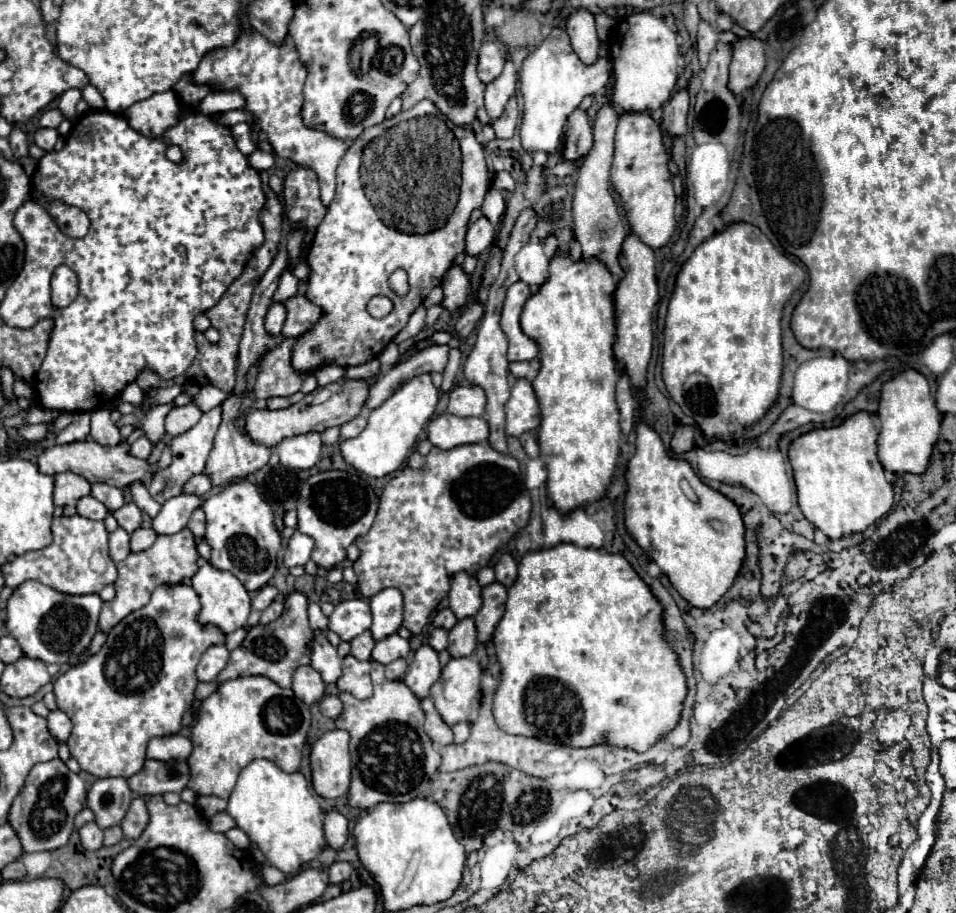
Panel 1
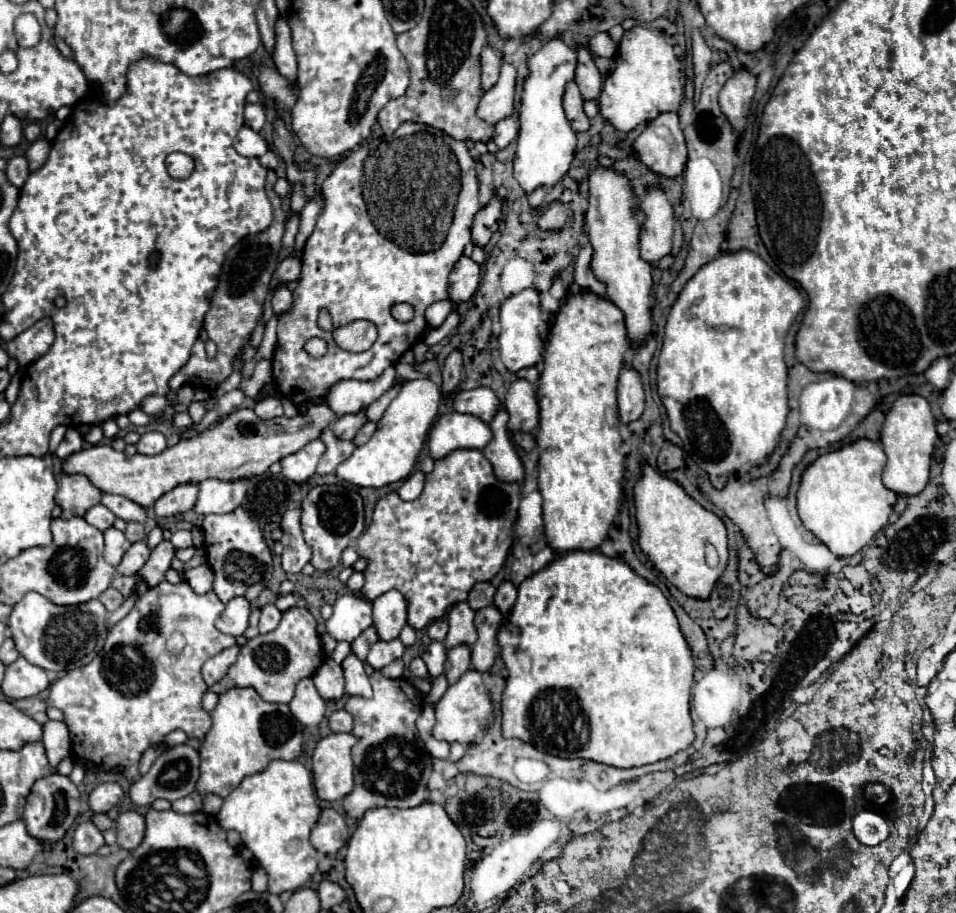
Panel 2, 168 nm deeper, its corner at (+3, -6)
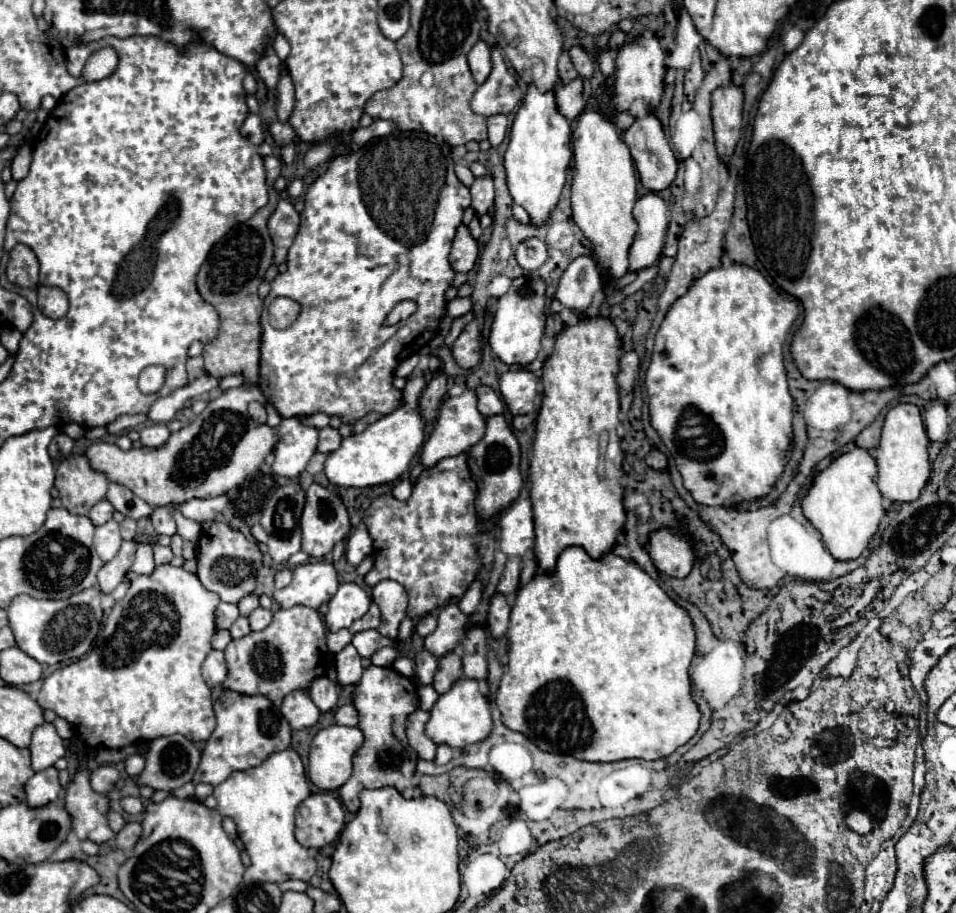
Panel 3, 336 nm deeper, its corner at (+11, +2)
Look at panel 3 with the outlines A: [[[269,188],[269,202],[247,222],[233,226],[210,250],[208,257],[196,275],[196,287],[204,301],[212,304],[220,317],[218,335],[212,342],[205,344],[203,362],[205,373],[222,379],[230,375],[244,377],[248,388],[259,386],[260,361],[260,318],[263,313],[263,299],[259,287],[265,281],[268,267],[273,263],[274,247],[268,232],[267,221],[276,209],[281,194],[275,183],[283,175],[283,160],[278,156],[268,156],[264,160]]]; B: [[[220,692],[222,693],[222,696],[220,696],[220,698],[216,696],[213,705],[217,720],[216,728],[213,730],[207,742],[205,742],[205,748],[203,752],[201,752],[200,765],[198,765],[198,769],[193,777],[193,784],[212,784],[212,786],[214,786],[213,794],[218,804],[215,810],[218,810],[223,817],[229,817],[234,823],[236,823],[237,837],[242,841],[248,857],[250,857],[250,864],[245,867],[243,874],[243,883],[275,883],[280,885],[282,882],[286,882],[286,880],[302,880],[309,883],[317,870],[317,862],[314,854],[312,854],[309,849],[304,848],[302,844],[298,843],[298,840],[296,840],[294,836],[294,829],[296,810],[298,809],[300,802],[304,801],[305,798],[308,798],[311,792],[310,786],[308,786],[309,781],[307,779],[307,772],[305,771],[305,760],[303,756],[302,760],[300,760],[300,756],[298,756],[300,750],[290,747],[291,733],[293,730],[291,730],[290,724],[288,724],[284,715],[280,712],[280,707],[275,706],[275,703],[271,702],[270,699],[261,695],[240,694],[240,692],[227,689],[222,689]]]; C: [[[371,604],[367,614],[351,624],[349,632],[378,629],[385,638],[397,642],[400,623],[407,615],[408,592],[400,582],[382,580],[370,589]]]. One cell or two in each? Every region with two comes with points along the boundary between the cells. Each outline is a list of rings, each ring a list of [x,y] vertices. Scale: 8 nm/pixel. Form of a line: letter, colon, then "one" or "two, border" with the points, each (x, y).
A: one
B: two, border (289, 747), (280, 751), (274, 751), (258, 765), (232, 771), (214, 787)
C: two, border (372, 601), (380, 610), (378, 628)

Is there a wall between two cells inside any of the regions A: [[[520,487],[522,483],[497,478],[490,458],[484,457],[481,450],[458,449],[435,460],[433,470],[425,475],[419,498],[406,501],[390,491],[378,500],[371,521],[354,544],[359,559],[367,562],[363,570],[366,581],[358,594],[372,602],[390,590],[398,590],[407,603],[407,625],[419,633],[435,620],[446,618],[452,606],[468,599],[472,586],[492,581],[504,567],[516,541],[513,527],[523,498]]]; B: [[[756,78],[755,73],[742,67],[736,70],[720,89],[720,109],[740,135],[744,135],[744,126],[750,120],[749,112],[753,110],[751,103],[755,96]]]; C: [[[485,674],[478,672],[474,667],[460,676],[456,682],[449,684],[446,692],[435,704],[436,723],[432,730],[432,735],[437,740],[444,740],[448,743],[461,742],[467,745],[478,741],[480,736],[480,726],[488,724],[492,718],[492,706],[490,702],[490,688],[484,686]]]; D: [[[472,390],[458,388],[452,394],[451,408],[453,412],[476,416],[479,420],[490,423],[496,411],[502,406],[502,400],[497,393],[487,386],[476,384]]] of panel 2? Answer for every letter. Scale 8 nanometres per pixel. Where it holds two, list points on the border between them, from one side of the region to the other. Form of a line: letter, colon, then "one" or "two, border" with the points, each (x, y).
A: one
B: one
C: one
D: one

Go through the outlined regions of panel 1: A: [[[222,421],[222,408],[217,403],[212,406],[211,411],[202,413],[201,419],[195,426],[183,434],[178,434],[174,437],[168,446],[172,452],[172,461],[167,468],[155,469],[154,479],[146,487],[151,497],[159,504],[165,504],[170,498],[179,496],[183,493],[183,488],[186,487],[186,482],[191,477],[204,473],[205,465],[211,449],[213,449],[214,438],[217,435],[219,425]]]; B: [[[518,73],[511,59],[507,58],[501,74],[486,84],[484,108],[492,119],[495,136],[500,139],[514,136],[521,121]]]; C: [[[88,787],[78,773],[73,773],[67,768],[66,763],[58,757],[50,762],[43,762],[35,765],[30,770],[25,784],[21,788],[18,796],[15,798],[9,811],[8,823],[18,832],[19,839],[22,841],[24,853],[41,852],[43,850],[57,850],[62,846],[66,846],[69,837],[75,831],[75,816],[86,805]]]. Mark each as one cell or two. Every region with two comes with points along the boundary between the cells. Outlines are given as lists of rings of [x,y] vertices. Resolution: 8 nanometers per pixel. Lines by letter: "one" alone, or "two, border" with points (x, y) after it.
A: one
B: two, border (516, 96), (514, 95), (505, 104), (502, 112), (492, 120)
C: one

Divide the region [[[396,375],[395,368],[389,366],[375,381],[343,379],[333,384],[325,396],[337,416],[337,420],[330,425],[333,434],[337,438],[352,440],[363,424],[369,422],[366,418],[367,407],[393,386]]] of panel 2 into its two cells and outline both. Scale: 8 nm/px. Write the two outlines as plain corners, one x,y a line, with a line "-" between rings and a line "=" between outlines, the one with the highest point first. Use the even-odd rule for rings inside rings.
393,366
383,370
375,381
360,381
355,379
343,379
330,387
325,396
327,404
335,412
336,416
354,414
367,408
376,402
396,379
396,370
=
362,408
362,410
354,414
346,414
337,417
337,420
333,421
332,425
330,425
333,434
336,434
337,438
352,440
354,435
358,433
358,430
362,428
363,424
369,422
368,418
366,418
366,410
367,408

